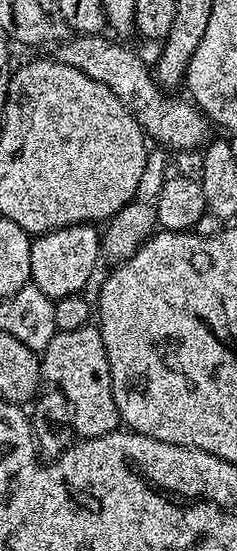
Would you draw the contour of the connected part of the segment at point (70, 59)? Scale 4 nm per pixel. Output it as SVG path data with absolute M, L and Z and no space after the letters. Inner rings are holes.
M72 35L62 41L57 48L57 59L65 66L89 74L95 82L101 82L121 98L144 133L163 148L171 148L172 153L194 152L202 149L212 139L212 125L206 116L195 107L190 99L178 100L175 94L168 94L163 85L155 79L149 64L137 53L123 44L118 44L110 35ZM167 95L167 96L166 96ZM155 139L155 140L154 140Z

